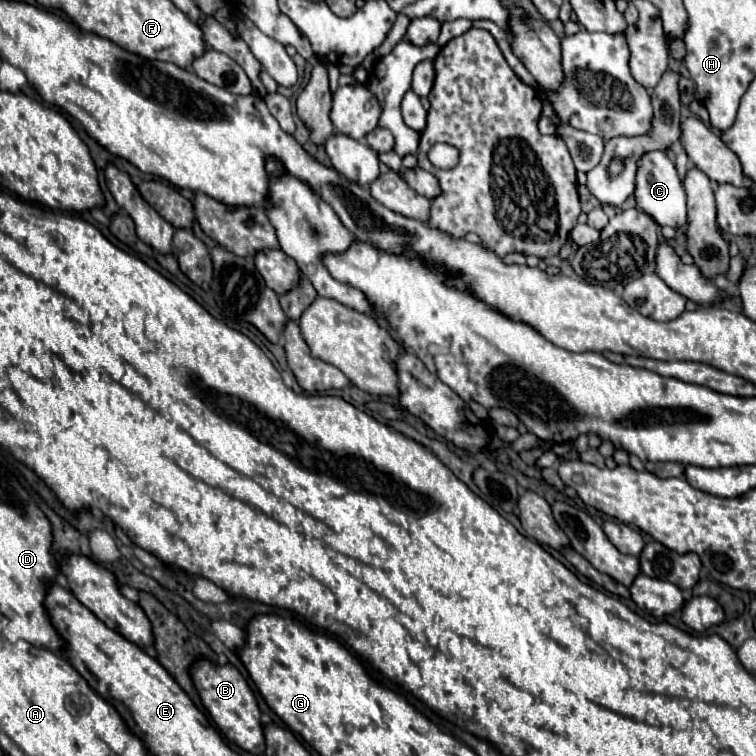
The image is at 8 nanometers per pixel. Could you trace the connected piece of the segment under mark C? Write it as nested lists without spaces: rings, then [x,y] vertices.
[[[653,150],[651,154],[643,154],[637,166],[635,178],[635,202],[645,214],[649,214],[659,226],[673,226],[683,228],[687,224],[687,206],[685,206],[685,190],[677,176],[675,162],[661,150]]]

